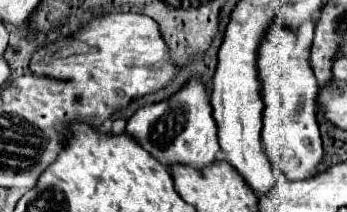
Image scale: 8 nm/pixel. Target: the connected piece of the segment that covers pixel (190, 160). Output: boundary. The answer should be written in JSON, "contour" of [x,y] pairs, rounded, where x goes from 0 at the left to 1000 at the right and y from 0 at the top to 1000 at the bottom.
{"contour":[[[573,363],[545,373],[504,448],[487,467],[429,486],[401,505],[383,552],[366,571],[366,627],[389,646],[406,693],[452,741],[470,778],[533,769],[568,797],[585,797],[625,750],[631,675],[625,675],[625,580],[608,533],[602,429],[573,382]]]}

